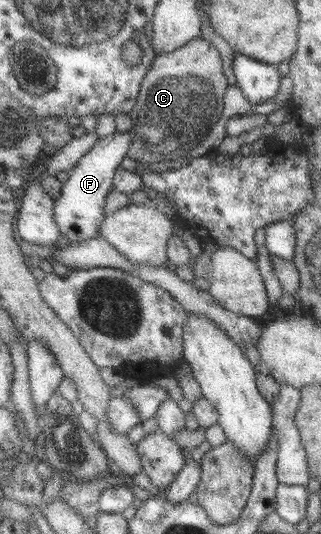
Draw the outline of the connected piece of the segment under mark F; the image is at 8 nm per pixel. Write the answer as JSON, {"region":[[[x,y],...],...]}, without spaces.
{"region":[[[130,131],[115,132],[100,138],[98,143],[69,172],[68,180],[63,184],[61,196],[55,201],[55,221],[59,223],[64,242],[86,241],[100,237],[100,229],[108,216],[107,201],[114,187],[114,179],[123,158],[130,155],[134,138]]]}

